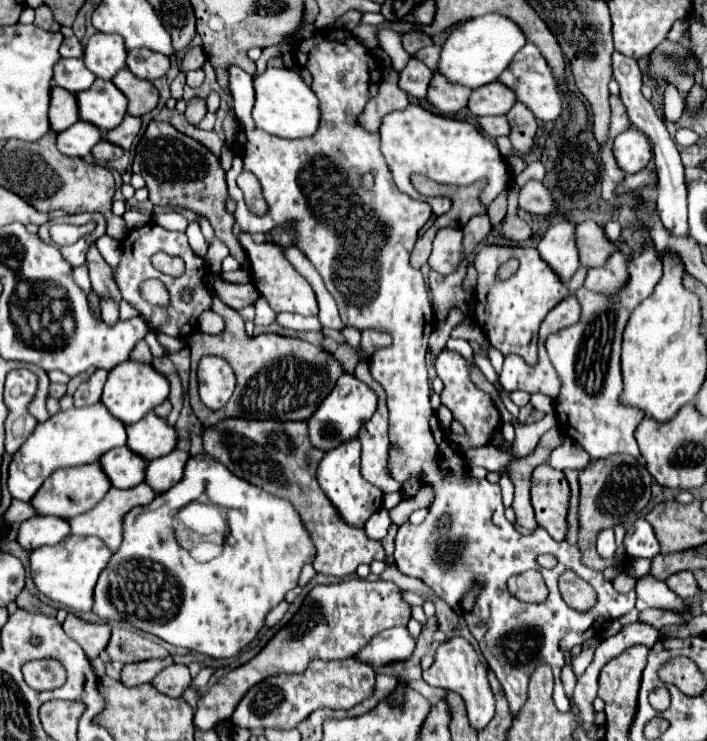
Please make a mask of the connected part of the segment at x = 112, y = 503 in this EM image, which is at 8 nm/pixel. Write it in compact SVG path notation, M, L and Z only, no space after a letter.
M141 483L131 489L111 487L91 511L73 517L71 533L73 535L97 535L105 541L111 551L117 551L123 541L123 517L137 505L147 505L157 497L157 493Z

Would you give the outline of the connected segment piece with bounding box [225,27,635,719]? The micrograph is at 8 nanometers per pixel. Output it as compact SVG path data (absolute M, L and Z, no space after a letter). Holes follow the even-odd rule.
M335 27L317 31L313 39L301 41L293 49L293 55L299 65L311 71L311 89L319 97L321 105L319 129L309 139L281 139L259 131L251 119L251 107L255 103L253 77L239 67L229 67L233 109L241 125L235 143L237 151L233 167L225 173L229 195L237 201L235 221L247 233L267 233L269 229L293 225L293 245L305 253L315 271L323 277L327 291L337 301L343 323L359 331L377 329L393 335L393 345L379 349L369 359L371 375L387 393L389 439L391 443L399 445L399 449L389 451L389 471L401 483L409 477L417 477L435 489L435 501L427 519L421 525L405 523L399 527L401 535L399 541L395 537L393 555L397 569L407 577L421 579L453 609L457 609L463 597L471 591L471 587L467 589L463 583L479 583L475 607L463 617L469 631L479 641L489 667L503 685L511 717L515 719L527 701L529 677L541 663L549 663L553 667L553 701L557 711L567 713L569 699L565 697L559 679L561 667L565 665L565 653L571 647L583 645L587 639L597 637L605 623L631 611L635 607L635 591L617 593L603 573L581 563L581 553L575 545L551 539L551 535L541 527L535 529L535 539L519 535L505 519L499 485L493 485L487 479L465 481L467 469L461 453L457 453L447 439L435 443L431 433L443 431L439 431L439 419L429 405L431 385L425 357L429 335L437 321L423 275L409 263L417 233L431 217L431 207L425 201L411 199L395 187L391 171L379 149L379 133L363 129L357 121L357 115L365 109L367 101L379 91L379 61L359 41L355 41L351 31ZM239 141L245 141L241 149L241 167L255 173L261 181L263 197L267 201L265 215L255 215L247 209L243 193L235 183L239 175ZM365 173L373 175L373 189L365 189L361 185L361 177ZM443 513L451 515L451 527L437 531L435 519L439 519ZM541 553L551 553L559 559L555 569L541 569L551 593L547 601L539 605L523 603L509 595L507 579L539 567L537 557ZM565 571L575 571L597 591L597 609L577 613L563 603L557 589L557 579ZM477 621L479 629L483 629L481 635L477 635Z

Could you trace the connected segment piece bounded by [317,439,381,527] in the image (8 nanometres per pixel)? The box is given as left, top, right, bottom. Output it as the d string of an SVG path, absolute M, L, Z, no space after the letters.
M351 439L349 443L341 443L341 447L335 447L335 451L327 451L317 471L321 489L339 509L341 517L353 527L363 527L367 519L381 509L381 491L363 479L359 459L361 459L361 443L359 439Z

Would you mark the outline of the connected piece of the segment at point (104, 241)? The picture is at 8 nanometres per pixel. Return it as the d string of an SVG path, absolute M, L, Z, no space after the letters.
M103 235L95 241L95 245L97 245L101 257L105 259L105 263L115 271L115 267L119 265L119 259L121 259L121 243L111 239L109 235Z

